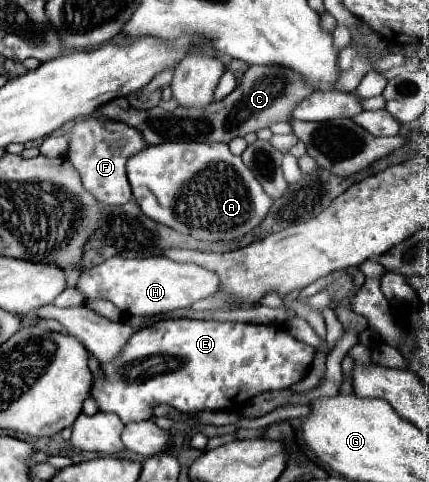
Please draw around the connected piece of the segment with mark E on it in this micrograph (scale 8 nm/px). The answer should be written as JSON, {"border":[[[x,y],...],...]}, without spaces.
{"border":[[[166,319],[152,327],[136,331],[122,347],[120,355],[108,363],[100,363],[102,377],[94,377],[90,397],[104,413],[116,413],[122,423],[148,421],[154,407],[168,403],[182,413],[200,411],[232,411],[246,399],[264,391],[288,389],[306,377],[314,359],[314,347],[294,339],[278,325],[254,325],[240,321],[198,321],[198,319]]]}

